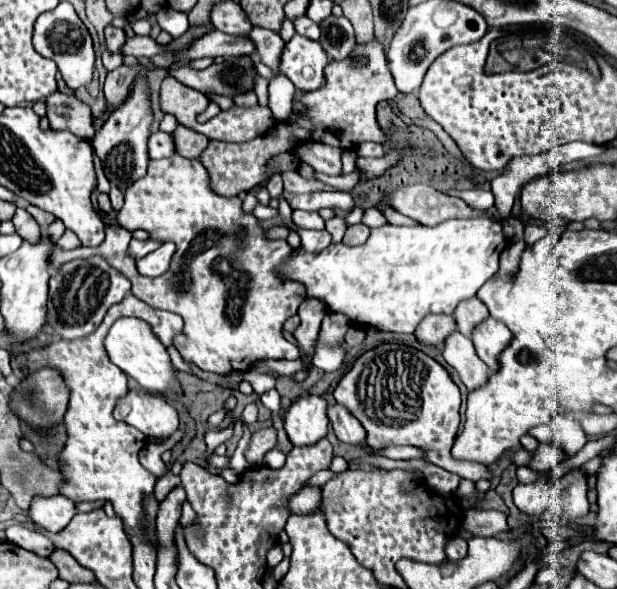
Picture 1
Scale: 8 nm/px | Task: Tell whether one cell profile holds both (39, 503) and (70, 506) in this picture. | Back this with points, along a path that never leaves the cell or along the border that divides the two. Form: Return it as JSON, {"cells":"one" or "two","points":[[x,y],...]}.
{"cells":"one","points":[[55,507]]}

